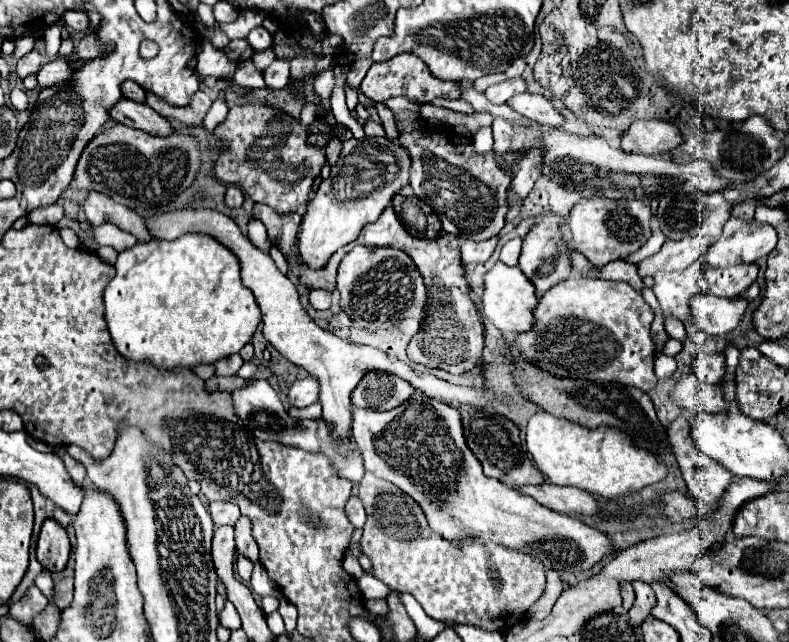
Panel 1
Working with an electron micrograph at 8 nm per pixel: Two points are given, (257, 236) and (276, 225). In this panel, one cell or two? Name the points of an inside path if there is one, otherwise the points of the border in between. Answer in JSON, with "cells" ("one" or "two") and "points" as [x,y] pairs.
{"cells":"two","points":[[252,219],[259,220],[262,224],[264,224],[267,230],[268,238],[272,241],[274,248]]}

